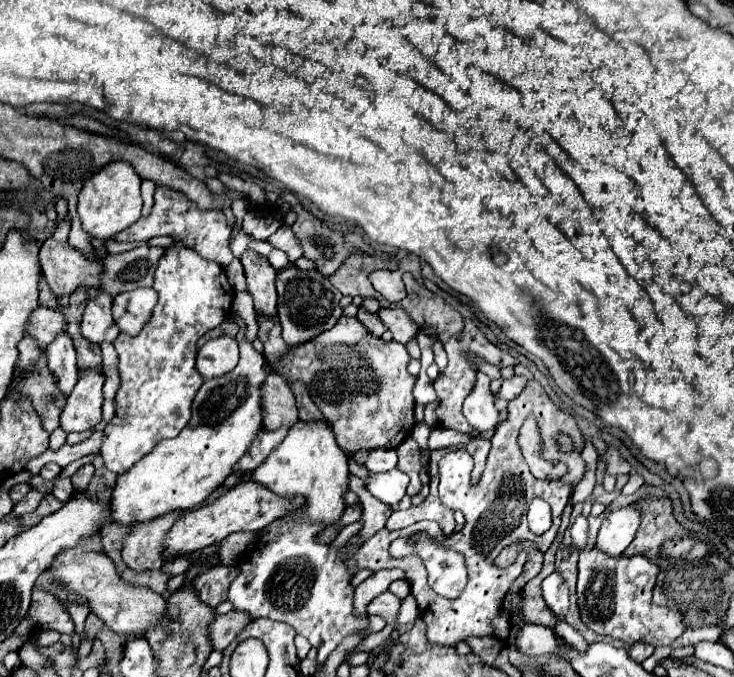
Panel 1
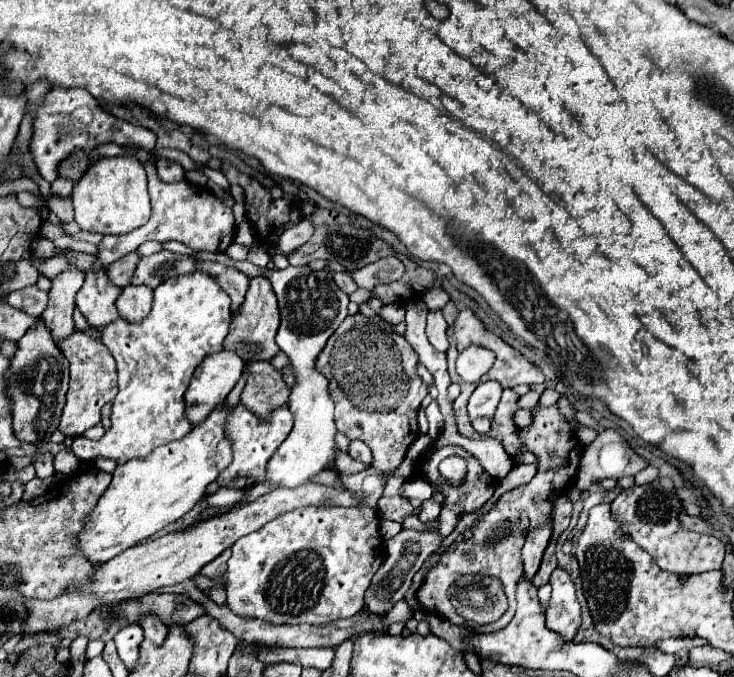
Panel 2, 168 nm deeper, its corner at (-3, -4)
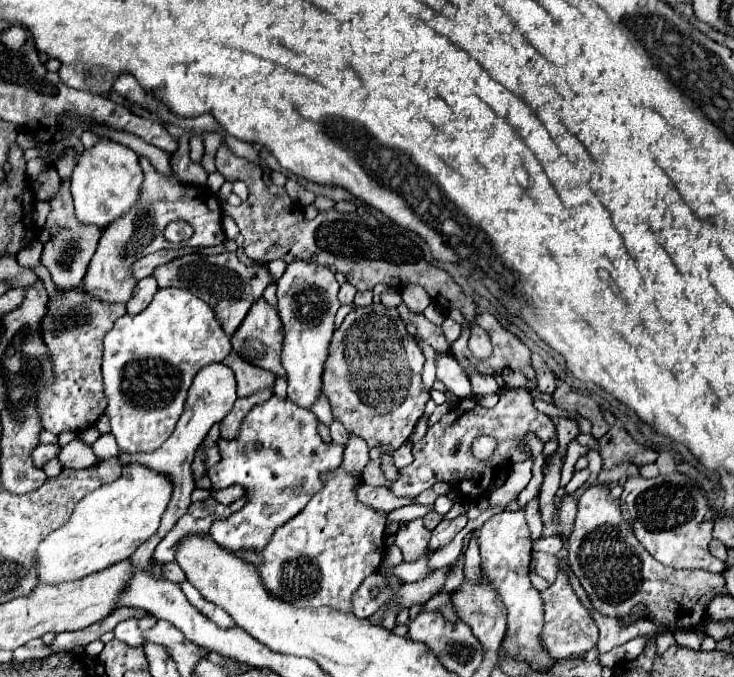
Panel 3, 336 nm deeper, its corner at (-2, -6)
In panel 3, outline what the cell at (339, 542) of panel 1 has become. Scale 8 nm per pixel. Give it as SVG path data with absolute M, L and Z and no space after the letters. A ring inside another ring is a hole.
M418 504L404 506L388 513L386 525L388 526L393 522L410 521L412 519L423 517L428 511L432 511L432 505L428 505L428 507Z

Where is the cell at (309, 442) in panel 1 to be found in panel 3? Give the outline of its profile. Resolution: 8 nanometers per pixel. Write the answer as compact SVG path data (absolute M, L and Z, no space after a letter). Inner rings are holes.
M294 261L276 281L278 315L284 325L282 365L288 375L288 399L302 409L310 409L322 395L322 371L328 357L328 345L334 333L334 317L340 309L338 281L324 265Z

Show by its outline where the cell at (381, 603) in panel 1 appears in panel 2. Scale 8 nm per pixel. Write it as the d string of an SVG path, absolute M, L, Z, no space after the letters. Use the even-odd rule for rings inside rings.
M401 529L395 537L387 539L385 541L385 549L387 549L387 557L383 561L383 565L379 567L379 571L375 573L367 593L365 593L365 603L367 603L367 609L371 613L387 613L397 601L401 601L407 593L407 589L411 587L411 581L413 581L413 575L421 569L423 561L441 547L445 537L439 537L439 533L435 531L409 531L409 529Z

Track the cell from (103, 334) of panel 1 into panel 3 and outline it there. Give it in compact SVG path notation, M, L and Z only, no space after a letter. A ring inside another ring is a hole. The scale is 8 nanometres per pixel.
M140 157L140 165L144 171L142 195L138 203L134 205L134 211L130 211L130 215L114 221L110 227L104 229L98 241L98 249L82 281L82 291L102 303L126 303L130 299L132 289L136 287L136 279L132 279L130 275L130 263L134 263L134 259L140 259L158 249L178 247L164 239L164 227L170 221L188 219L188 223L194 225L190 247L214 247L226 239L224 229L222 229L222 205L216 193L208 191L206 187L180 183L176 177L172 179L172 177L156 173L156 169L150 165L146 157ZM200 195L208 195L208 203Z

